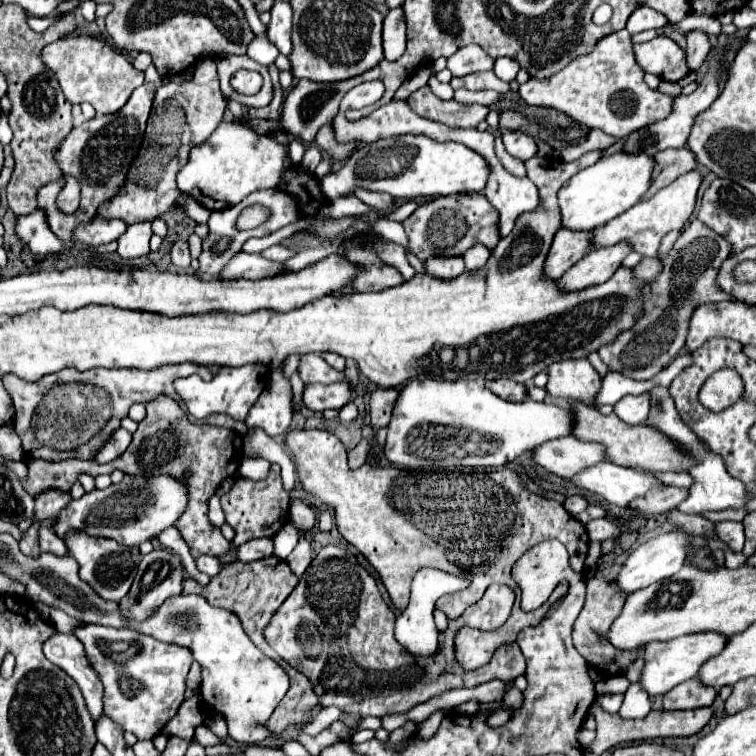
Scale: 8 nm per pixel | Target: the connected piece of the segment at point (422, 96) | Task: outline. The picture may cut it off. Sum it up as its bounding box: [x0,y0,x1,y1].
[408,86,486,128]

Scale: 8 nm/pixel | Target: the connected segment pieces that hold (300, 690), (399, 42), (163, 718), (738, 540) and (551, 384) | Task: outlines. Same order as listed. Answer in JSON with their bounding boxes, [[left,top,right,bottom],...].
[[266,668,318,732],[384,8,406,60],[74,624,192,740],[716,522,744,552],[546,358,600,404]]

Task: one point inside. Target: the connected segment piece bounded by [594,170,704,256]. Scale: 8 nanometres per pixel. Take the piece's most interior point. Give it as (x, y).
(644, 225)

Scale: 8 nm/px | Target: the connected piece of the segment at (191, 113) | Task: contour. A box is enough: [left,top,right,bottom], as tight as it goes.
[98,82,226,224]

